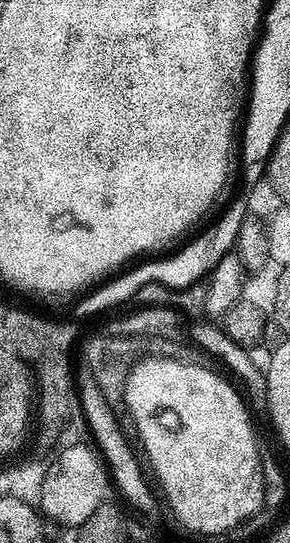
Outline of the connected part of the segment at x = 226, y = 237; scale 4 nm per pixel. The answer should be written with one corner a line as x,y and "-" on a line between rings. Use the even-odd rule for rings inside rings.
241,200
235,201
234,204
218,218
217,225
215,225
210,232
205,232
202,236
195,237
186,248
179,249
174,256
169,256
166,260
153,260
150,264
139,265
138,268
130,267
128,270
125,270
130,270
130,272
122,271
120,273
122,276
119,277
118,280
110,279
108,282
105,282
110,282
110,284
102,283
100,287
93,290
98,290
98,292
90,291
88,293
90,296
81,304
82,314
85,316
93,316
96,312
101,312
104,308
111,307
112,304
121,304
124,300
129,299
132,301
140,288
147,283
163,283
171,289
181,290
181,288
187,287
188,284
195,283
196,280
202,279
201,281
204,281
206,277
212,273
214,266
216,266
224,256
230,255
237,238
237,231
246,215
246,201
245,204

